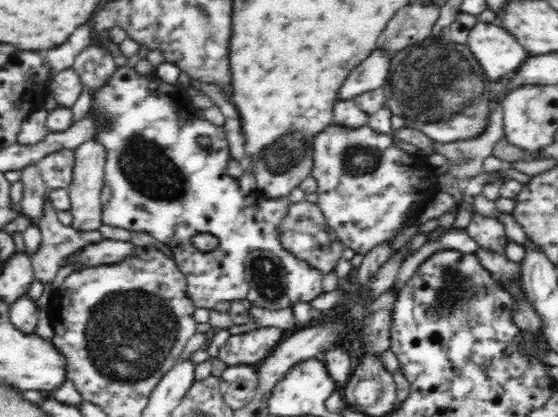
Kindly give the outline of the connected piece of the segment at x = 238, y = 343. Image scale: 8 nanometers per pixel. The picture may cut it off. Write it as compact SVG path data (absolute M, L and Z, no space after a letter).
M262 327L240 336L230 336L218 358L229 366L260 364L284 340L282 328Z

